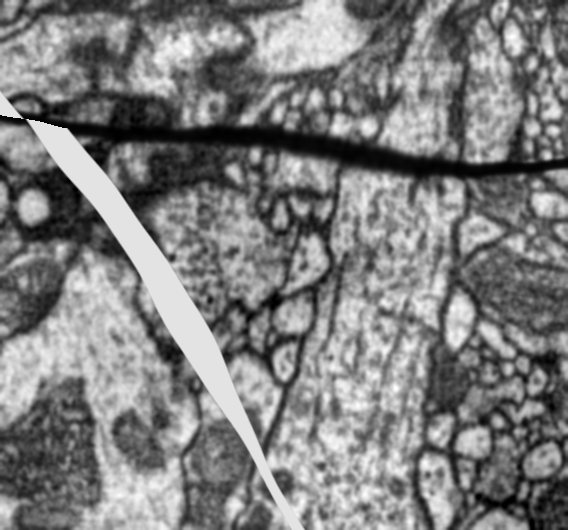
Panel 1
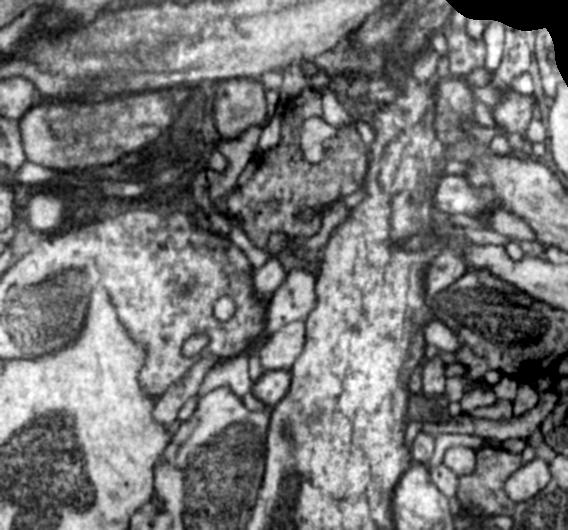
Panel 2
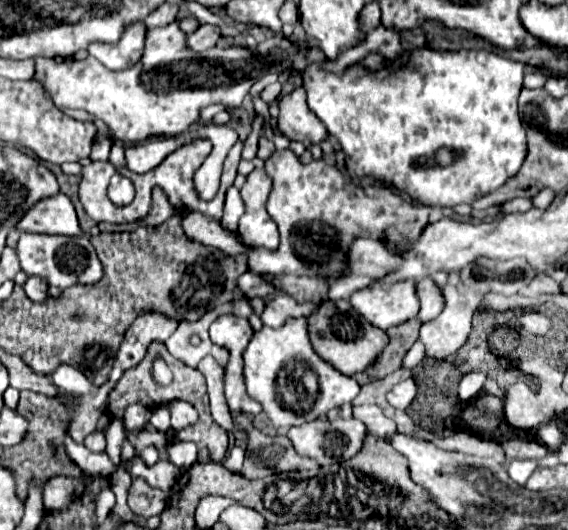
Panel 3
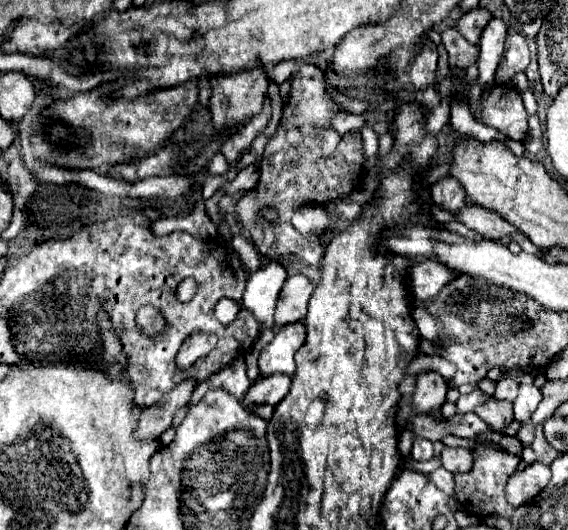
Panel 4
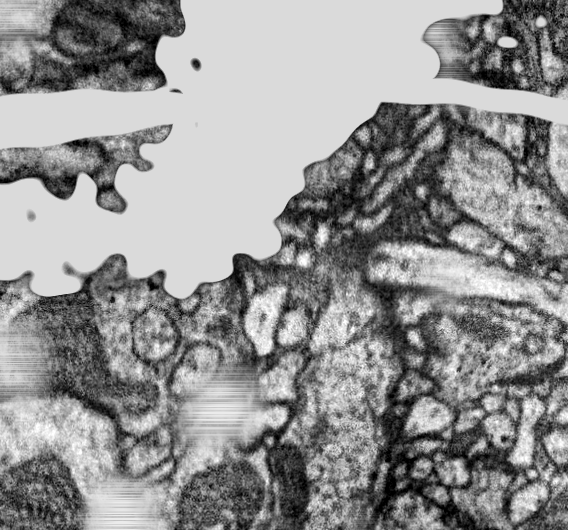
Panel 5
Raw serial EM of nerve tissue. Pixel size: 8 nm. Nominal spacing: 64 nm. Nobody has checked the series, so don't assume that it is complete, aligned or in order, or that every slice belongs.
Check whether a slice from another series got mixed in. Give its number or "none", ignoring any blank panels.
3

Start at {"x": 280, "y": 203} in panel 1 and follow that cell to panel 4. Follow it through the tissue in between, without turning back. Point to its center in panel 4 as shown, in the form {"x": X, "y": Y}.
{"x": 262, "y": 293}

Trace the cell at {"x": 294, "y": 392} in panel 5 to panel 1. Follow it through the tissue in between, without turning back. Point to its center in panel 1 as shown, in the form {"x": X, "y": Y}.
{"x": 291, "y": 318}

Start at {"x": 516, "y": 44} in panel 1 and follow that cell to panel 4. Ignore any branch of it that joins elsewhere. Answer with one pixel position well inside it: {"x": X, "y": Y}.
{"x": 492, "y": 42}

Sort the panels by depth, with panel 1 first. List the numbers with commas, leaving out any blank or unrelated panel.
1, 2, 4, 5

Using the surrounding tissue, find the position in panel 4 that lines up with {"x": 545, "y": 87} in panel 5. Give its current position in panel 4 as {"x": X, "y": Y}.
{"x": 545, "y": 97}

